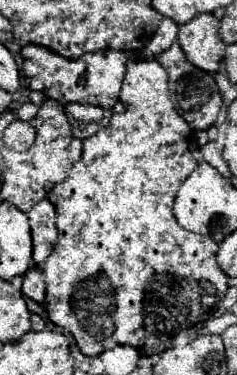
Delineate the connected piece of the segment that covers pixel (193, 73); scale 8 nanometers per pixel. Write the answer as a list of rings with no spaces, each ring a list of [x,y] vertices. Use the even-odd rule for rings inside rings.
[[[173,44],[167,52],[161,52],[157,56],[157,62],[167,70],[169,74],[169,96],[173,102],[175,112],[193,128],[193,130],[209,130],[217,122],[217,114],[221,108],[221,94],[217,90],[215,78],[211,72],[203,72],[201,68],[195,68],[181,52],[177,44]]]

